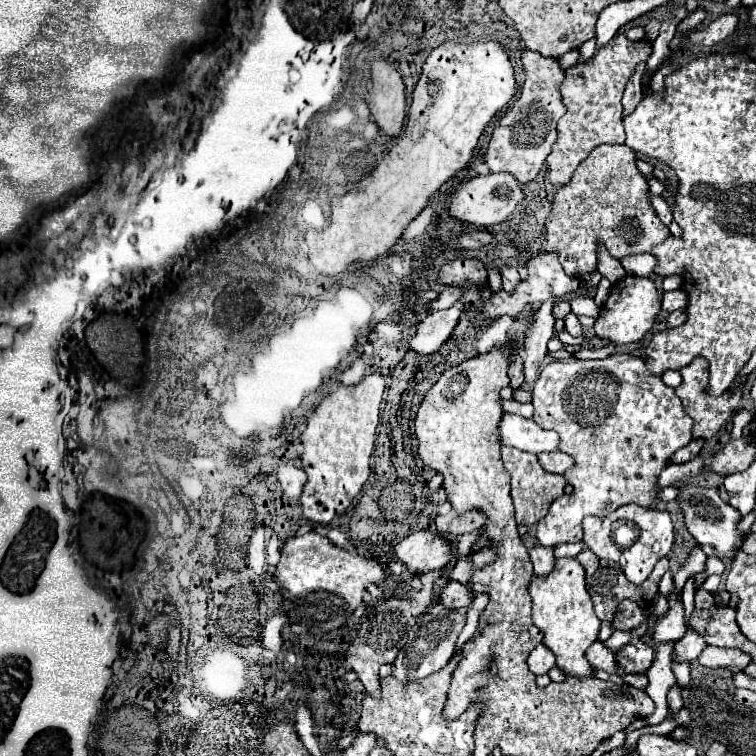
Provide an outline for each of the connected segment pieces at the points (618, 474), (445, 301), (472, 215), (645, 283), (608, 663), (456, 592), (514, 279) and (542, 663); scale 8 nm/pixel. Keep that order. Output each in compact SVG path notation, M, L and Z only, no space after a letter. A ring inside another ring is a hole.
M615 354L605 360L553 360L543 366L535 388L533 388L533 420L541 428L551 428L561 436L561 450L575 458L575 466L565 472L567 482L575 488L573 494L557 498L549 514L537 524L537 540L541 546L555 548L565 542L581 542L583 528L581 520L587 514L607 518L619 506L639 504L643 508L667 510L667 502L657 502L661 486L657 484L659 474L669 466L671 456L687 446L693 436L693 418L685 414L681 400L675 390L665 386L657 374L649 374L645 358L633 354Z
M445 286L445 290L439 294L439 298L437 300L433 300L431 304L429 304L429 308L431 310L439 310L439 308L449 308L449 306L453 306L459 298L461 298L461 294L465 292L465 288L457 288L457 286Z
M497 172L497 174L487 174L487 176L475 176L467 180L465 184L461 184L459 190L453 194L449 214L477 228L489 228L503 222L507 216L511 216L511 212L523 202L523 198L525 194L521 190L521 184L511 174Z
M625 276L609 294L609 302L603 304L599 318L595 320L595 334L599 338L611 340L613 344L629 344L641 340L653 326L659 312L659 292L651 278Z
M595 642L593 646L589 646L589 650L585 652L585 656L599 670L605 670L609 674L623 674L621 666L617 666L615 650L607 648L603 642Z
M449 582L441 592L441 604L447 608L467 608L473 604L473 592L469 584L463 582Z
M507 264L503 265L500 268L500 271L503 289L506 292L511 293L520 281L519 273L516 268L508 266Z
M539 644L531 654L529 654L529 658L527 658L527 664L529 664L529 670L533 670L533 674L547 674L553 666L555 666L555 654L547 648L547 646L543 646L543 644Z

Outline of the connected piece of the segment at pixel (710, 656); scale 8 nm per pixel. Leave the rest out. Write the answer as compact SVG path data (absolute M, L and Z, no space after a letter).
M707 646L697 660L699 664L709 668L737 668L737 670L743 670L751 662L751 658L745 652L737 648L719 648L719 646Z

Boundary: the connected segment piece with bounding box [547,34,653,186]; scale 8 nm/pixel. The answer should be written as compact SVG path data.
M625 34L615 36L609 44L601 46L597 50L597 54L583 62L583 64L575 64L571 68L567 68L567 76L561 84L561 94L563 94L563 104L567 108L565 116L557 122L557 142L553 144L551 154L547 156L547 178L553 186L565 186L571 182L571 176L575 172L575 168L587 158L587 154L599 146L599 144L624 144L626 139L625 129L623 126L623 118L621 118L621 96L629 82L629 78L633 76L633 70L645 62L651 56L651 42L649 40L639 40L639 42L631 42Z

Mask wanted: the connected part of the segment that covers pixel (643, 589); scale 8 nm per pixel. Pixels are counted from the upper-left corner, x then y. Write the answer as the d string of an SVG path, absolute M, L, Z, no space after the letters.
M589 548L581 550L581 552L577 554L577 560L579 560L579 564L585 568L587 592L589 592L591 598L593 598L595 614L597 614L597 618L599 618L601 622L613 622L615 612L617 612L617 606L619 606L623 600L633 600L633 602L637 602L641 608L647 608L647 606L655 600L655 594L657 594L657 590L659 590L659 580L661 580L661 576L669 570L669 558L661 558L655 565L647 582L641 584L641 586L635 586L635 584L627 582L625 574L619 570L619 566L617 566L615 562L601 560L601 558L595 556Z

